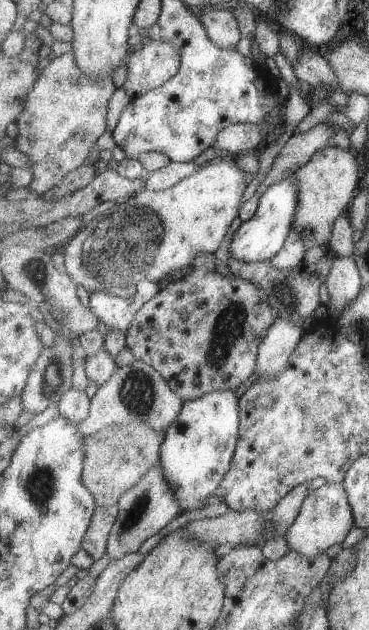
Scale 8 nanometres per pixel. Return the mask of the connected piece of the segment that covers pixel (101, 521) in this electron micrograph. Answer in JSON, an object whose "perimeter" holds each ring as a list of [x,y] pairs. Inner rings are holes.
{"perimeter":[[[118,506],[110,508],[97,507],[92,517],[92,525],[85,534],[82,549],[86,549],[95,561],[105,557],[108,548],[108,539],[118,518],[120,509]]]}

